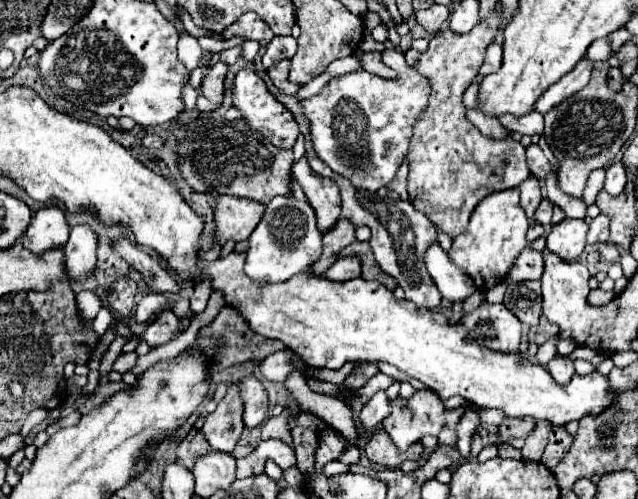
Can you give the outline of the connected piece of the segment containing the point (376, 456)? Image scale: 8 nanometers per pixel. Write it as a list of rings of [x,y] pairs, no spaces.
[[[379,429],[371,435],[371,439],[367,441],[365,445],[365,455],[371,463],[377,463],[377,465],[385,465],[385,467],[397,467],[401,465],[403,461],[407,459],[421,459],[421,453],[423,453],[424,448],[421,443],[417,442],[411,445],[407,451],[399,451],[391,437]]]

